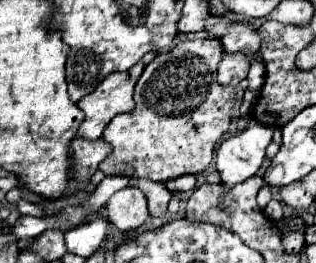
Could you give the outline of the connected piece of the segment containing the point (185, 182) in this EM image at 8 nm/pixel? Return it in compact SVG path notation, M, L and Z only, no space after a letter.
M180 176L176 180L168 180L166 186L170 188L170 192L186 192L186 190L192 190L196 186L196 176Z

